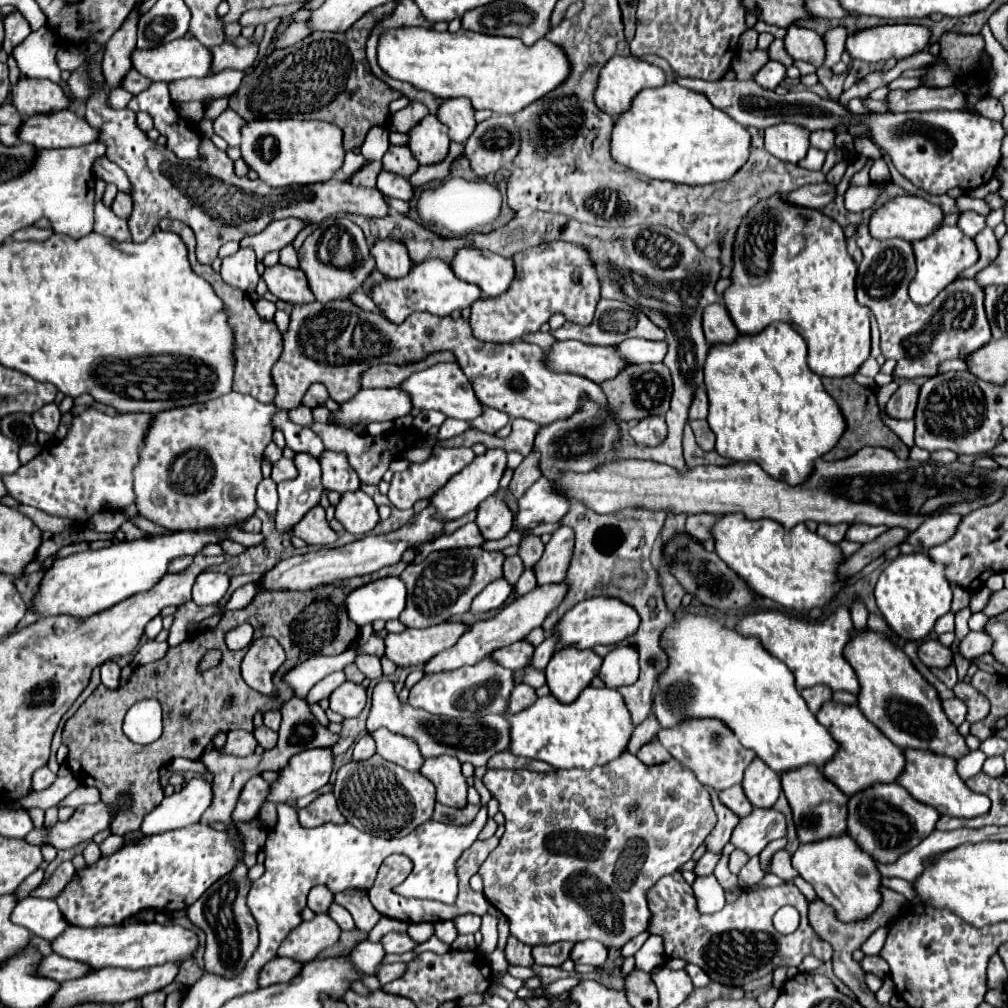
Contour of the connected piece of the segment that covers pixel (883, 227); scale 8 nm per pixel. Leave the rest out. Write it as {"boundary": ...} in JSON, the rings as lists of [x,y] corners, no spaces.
{"boundary":[[[908,195],[888,201],[876,209],[870,219],[870,233],[874,239],[900,237],[906,241],[918,241],[932,235],[944,221],[944,213],[938,205],[924,197]]]}

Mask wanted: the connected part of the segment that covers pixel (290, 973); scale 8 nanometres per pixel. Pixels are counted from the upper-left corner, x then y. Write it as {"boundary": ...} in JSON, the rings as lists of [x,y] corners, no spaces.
{"boundary":[[[274,957],[270,959],[258,973],[258,985],[268,987],[274,983],[286,983],[300,971],[302,963],[286,959],[286,957]]]}

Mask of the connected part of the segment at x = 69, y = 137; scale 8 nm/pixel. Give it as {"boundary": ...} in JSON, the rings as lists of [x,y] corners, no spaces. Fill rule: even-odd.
{"boundary":[[[66,109],[48,115],[24,117],[18,139],[34,145],[36,149],[54,149],[88,145],[96,141],[96,135],[98,131],[92,129],[84,117]]]}

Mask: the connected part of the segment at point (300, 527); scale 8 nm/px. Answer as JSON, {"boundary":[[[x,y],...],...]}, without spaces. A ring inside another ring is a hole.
{"boundary":[[[316,505],[314,509],[310,509],[304,515],[304,519],[294,525],[292,533],[296,537],[300,537],[302,541],[306,541],[308,545],[330,547],[338,539],[338,533],[330,529],[330,525],[326,521],[326,515],[324,515],[324,507],[320,507],[320,505]]]}

